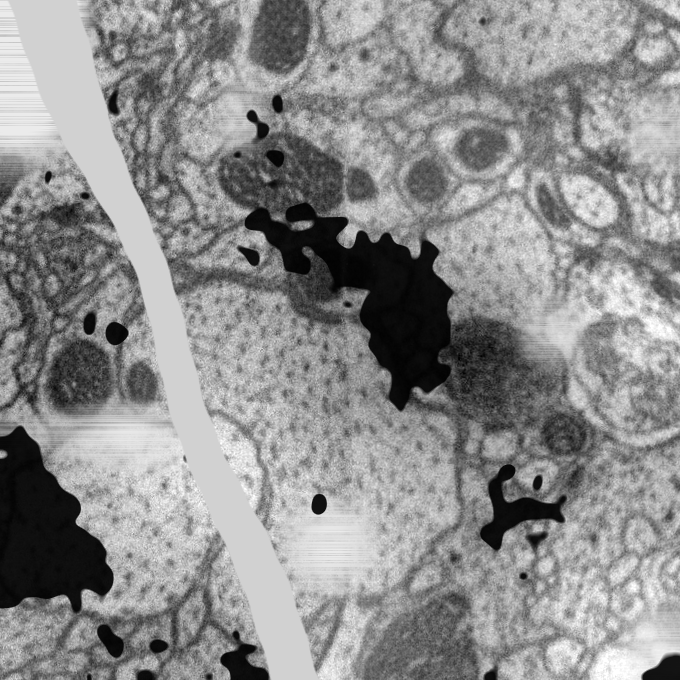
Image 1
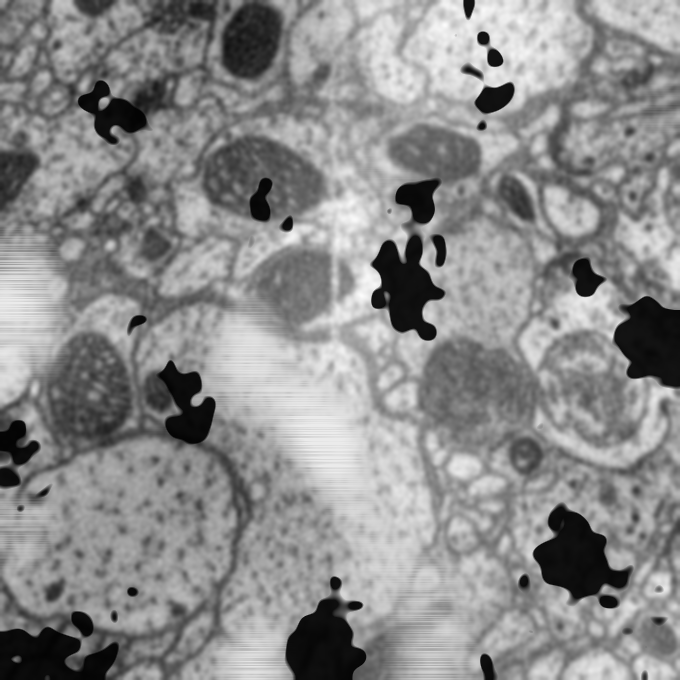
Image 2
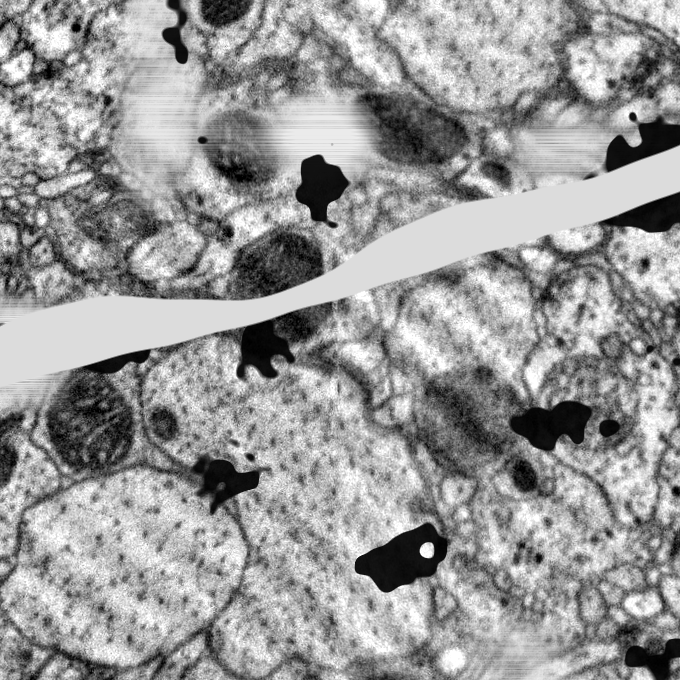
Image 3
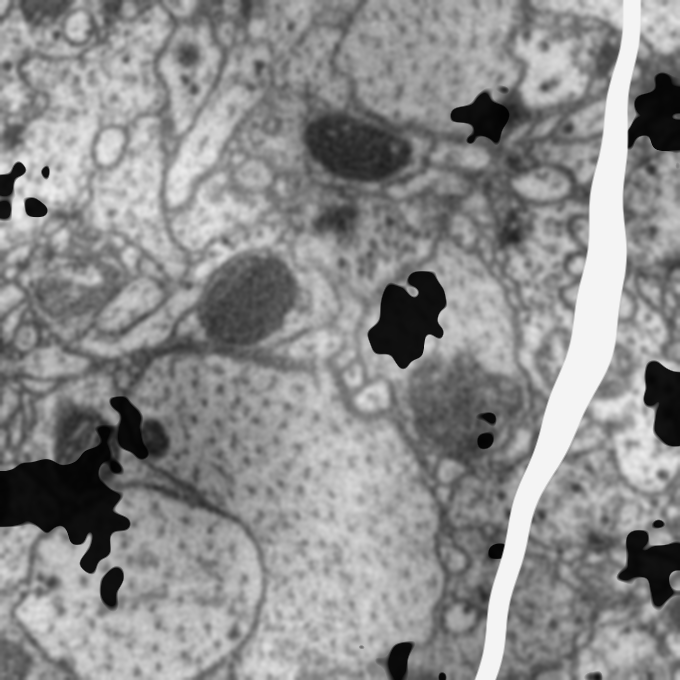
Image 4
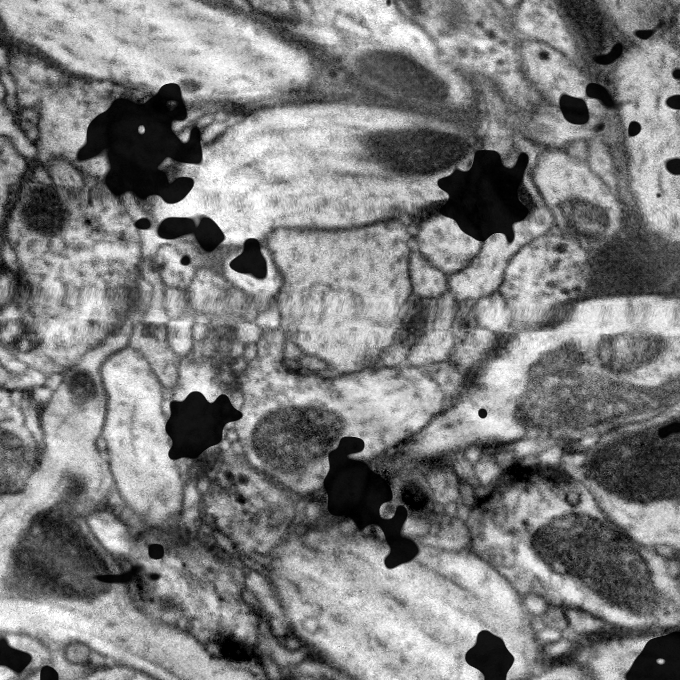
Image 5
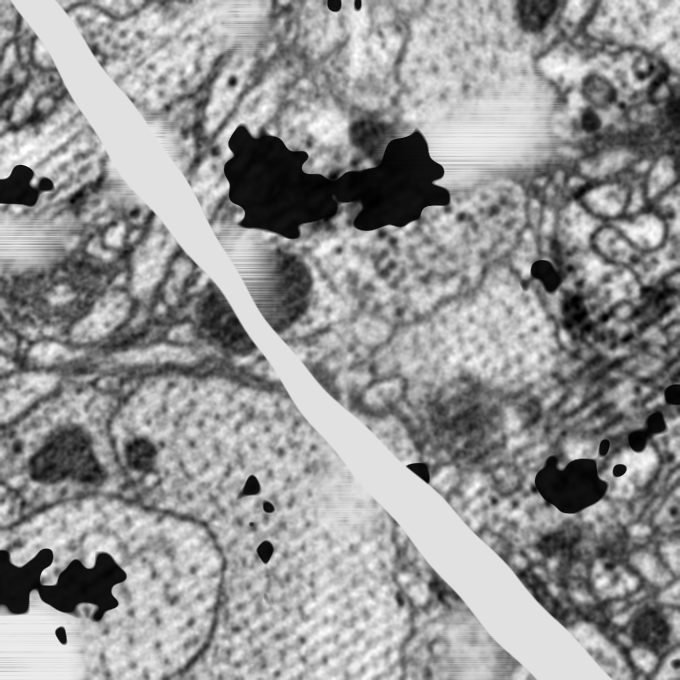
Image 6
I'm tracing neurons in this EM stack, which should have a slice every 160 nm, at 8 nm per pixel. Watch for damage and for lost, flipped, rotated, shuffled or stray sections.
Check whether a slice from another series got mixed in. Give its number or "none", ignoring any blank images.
5

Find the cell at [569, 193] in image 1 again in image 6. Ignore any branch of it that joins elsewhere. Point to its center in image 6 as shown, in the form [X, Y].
[608, 200]

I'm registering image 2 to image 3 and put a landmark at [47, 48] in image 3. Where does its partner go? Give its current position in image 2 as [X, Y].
[54, 76]

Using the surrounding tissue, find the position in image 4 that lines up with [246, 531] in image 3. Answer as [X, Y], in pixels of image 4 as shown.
[254, 529]

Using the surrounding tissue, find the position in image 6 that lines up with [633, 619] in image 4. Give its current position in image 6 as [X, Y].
[612, 629]

